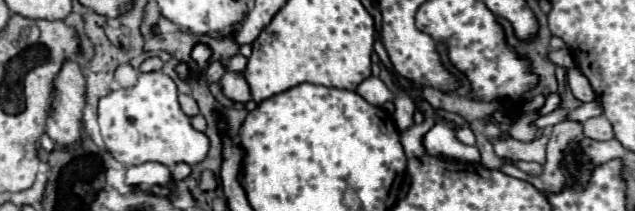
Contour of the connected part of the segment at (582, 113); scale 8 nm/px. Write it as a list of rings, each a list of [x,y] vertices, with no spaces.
[[[590,101],[590,103],[584,103],[582,107],[578,107],[578,109],[570,111],[570,117],[568,117],[568,119],[584,123],[586,119],[596,117],[596,115],[602,115],[602,105],[600,105],[598,101]]]

